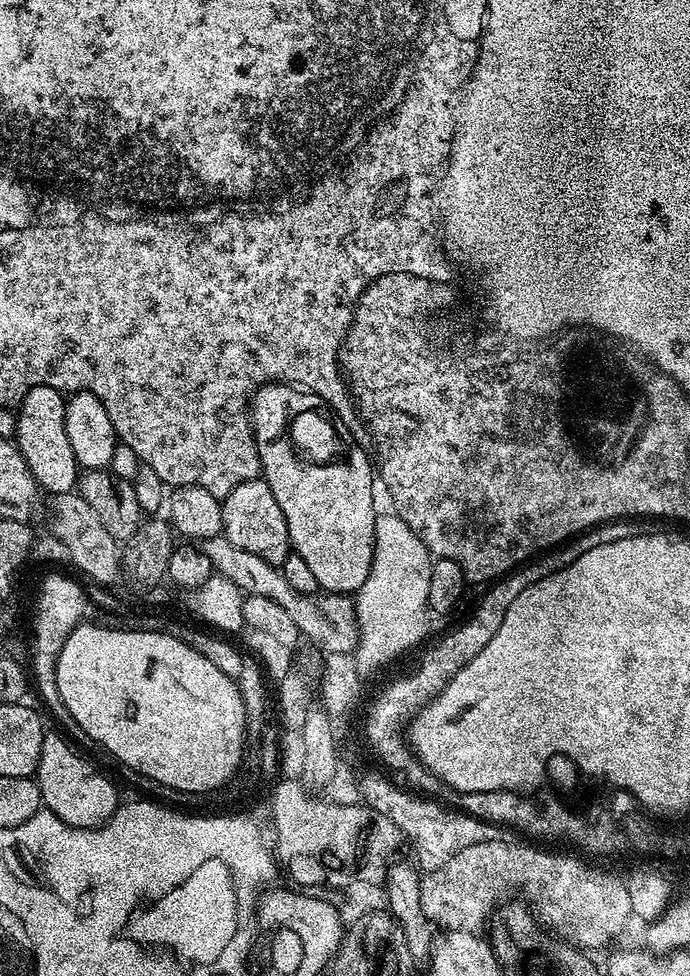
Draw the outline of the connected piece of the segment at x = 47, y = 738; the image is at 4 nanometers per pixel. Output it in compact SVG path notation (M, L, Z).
M45 731L42 754L38 758L35 782L40 788L43 807L64 824L75 828L99 828L116 813L118 788L112 785L90 761L79 756L58 733Z

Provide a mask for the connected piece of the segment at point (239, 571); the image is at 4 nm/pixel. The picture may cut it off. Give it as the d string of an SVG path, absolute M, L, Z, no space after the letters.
M219 534L212 538L203 538L199 541L200 552L210 558L213 571L220 576L229 578L240 590L247 595L269 597L270 600L282 606L292 617L301 635L314 642L319 651L327 653L330 648L340 648L344 654L355 651L359 641L359 629L356 626L355 603L351 597L344 594L334 594L329 597L330 616L319 610L315 597L298 595L286 582L283 571L249 551L234 546L232 542Z

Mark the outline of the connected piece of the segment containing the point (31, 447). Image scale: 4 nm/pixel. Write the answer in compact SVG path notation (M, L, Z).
M34 386L20 401L20 413L14 416L14 443L37 485L49 494L73 491L78 484L78 465L74 450L70 450L70 438L66 438L65 403L65 393L59 388Z

